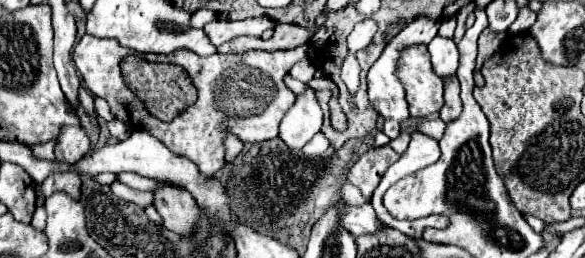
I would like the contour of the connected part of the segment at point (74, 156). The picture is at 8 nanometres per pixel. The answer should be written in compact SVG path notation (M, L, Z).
M64 127L56 143L56 159L68 165L76 165L90 153L90 139L82 127Z

